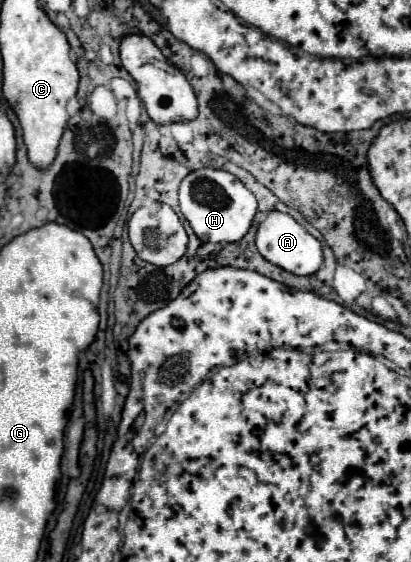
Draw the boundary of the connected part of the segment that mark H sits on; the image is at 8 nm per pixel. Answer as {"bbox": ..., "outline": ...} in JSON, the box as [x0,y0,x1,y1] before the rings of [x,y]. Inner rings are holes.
{"bbox":[180,167,256,243],"outline":[[[202,167],[188,173],[180,183],[180,211],[202,241],[234,243],[240,241],[256,215],[254,195],[228,171]]]}

